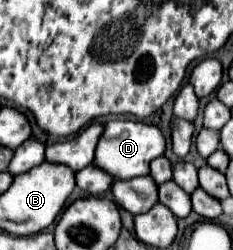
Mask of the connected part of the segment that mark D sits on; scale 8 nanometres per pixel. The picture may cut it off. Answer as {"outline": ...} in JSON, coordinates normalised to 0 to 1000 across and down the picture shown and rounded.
{"outline":[[[476,480],[416,568],[399,656],[511,720],[639,696],[639,648],[708,608],[708,552],[674,504],[639,504],[579,480]]]}

